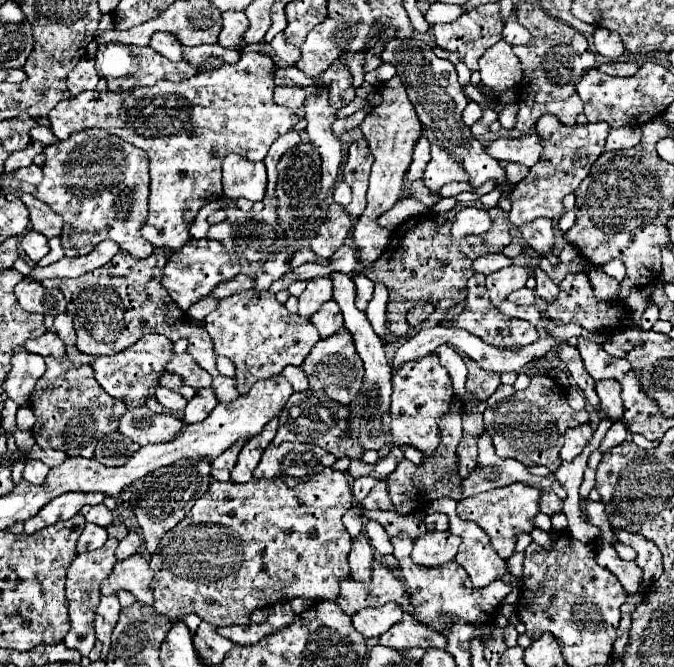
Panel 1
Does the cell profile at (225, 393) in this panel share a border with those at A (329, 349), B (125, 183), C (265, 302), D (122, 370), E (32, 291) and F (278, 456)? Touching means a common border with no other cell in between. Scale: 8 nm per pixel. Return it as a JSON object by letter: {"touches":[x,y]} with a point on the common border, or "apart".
{"A":"apart","B":{"touches":[134,256]},"C":{"touches":[212,341]},"D":{"touches":[136,342]},"E":{"touches":[58,290]},"F":"apart"}

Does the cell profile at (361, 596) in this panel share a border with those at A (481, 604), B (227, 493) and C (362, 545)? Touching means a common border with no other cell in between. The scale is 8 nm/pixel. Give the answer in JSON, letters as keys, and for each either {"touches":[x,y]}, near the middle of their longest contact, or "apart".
{"A":{"touches":[406,593]},"B":{"touches":[339,587]},"C":{"touches":[370,577]}}

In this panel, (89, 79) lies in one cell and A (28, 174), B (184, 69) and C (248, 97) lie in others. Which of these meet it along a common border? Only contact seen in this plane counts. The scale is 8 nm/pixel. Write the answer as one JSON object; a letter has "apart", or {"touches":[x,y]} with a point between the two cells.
{"A":"apart","B":{"touches":[100,75]},"C":{"touches":[88,90]}}

